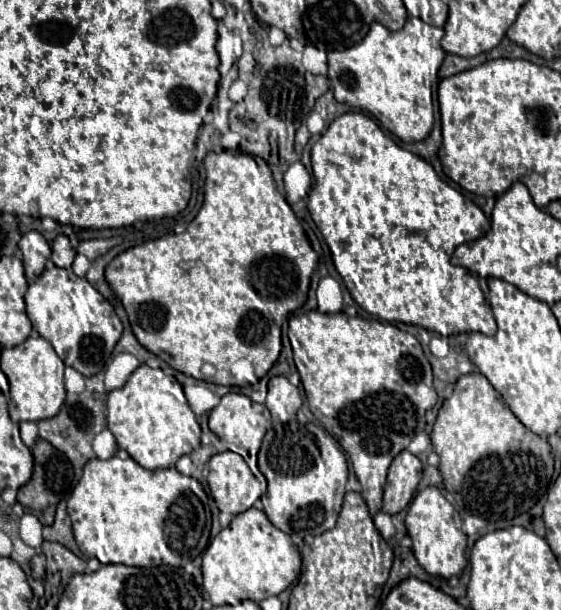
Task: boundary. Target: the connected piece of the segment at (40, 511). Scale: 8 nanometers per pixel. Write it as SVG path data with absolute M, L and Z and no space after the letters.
M39 438L31 450L33 450L33 458L35 458L33 476L31 476L29 484L25 484L19 490L17 502L23 506L25 512L37 516L37 520L43 526L51 526L59 500L65 498L69 494L69 490L73 488L73 466L69 464L67 456L63 452L57 452L57 448L53 448L47 440Z

